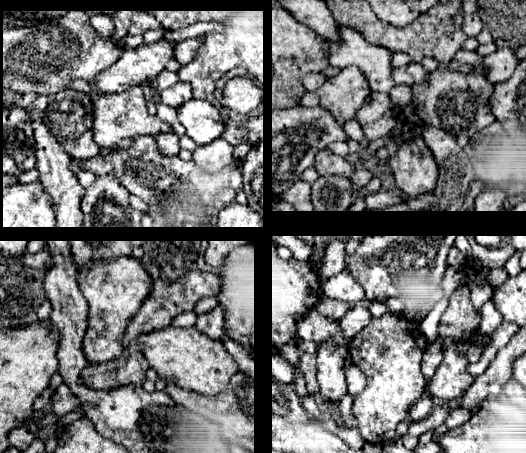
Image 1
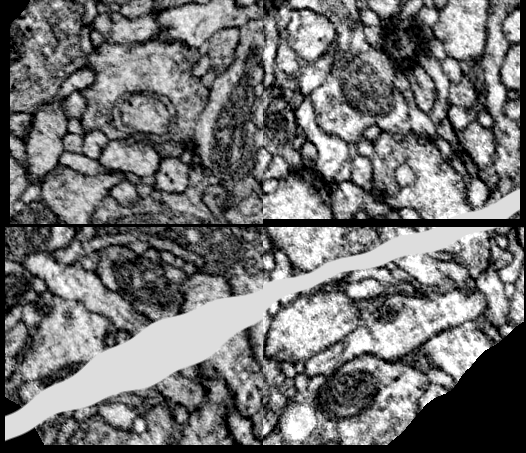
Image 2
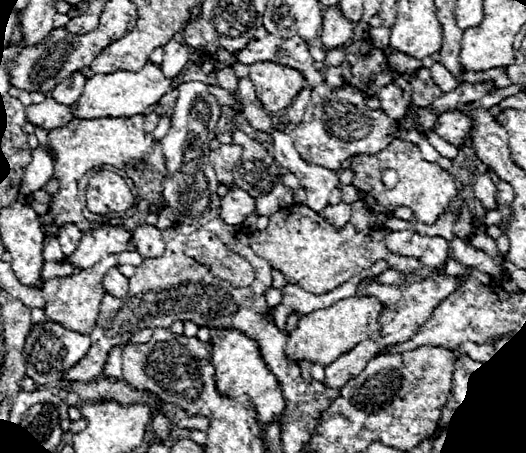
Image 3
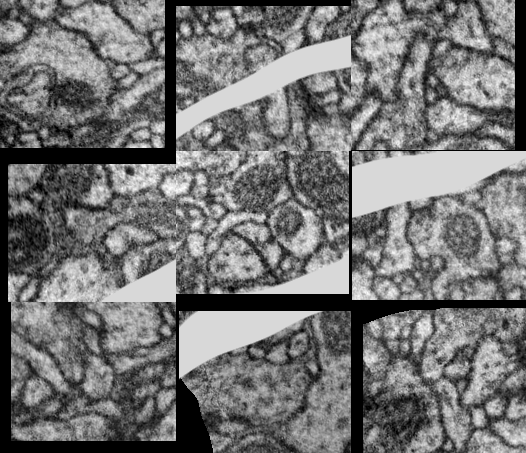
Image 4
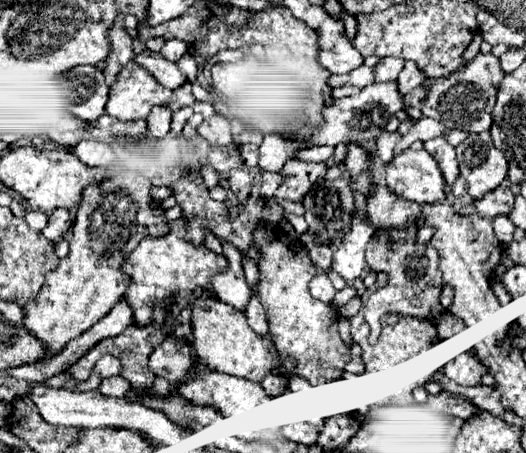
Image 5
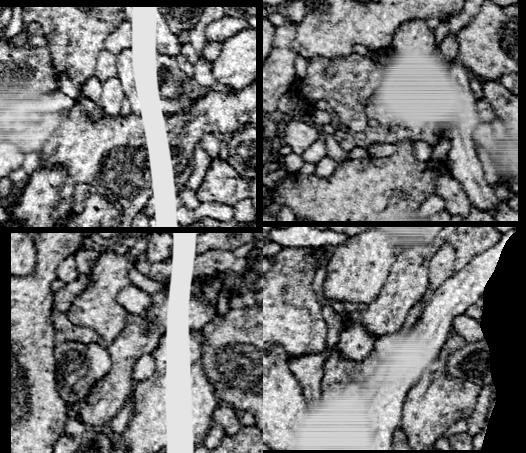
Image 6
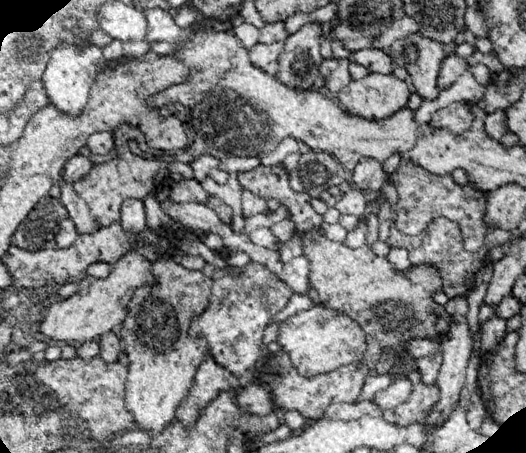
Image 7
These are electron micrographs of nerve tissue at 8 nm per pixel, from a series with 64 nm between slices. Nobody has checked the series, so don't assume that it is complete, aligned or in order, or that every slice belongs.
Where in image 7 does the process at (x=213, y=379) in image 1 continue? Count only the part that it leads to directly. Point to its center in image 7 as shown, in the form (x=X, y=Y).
(x=318, y=341)

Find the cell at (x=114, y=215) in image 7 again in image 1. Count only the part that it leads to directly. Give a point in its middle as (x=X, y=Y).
(x=121, y=116)

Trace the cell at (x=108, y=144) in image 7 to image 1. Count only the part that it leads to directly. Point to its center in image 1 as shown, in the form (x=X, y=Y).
(x=181, y=92)

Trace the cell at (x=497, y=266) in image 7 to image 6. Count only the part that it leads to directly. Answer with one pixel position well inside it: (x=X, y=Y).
(x=464, y=163)

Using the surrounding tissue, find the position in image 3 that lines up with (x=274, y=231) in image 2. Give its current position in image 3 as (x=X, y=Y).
(x=275, y=270)

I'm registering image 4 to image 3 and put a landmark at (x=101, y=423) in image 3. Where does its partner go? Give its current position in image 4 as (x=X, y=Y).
(x=70, y=288)

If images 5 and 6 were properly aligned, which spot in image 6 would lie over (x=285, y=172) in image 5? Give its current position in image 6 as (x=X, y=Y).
(x=211, y=190)

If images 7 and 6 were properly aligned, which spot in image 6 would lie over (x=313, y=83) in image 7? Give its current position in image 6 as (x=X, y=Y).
(x=188, y=83)

